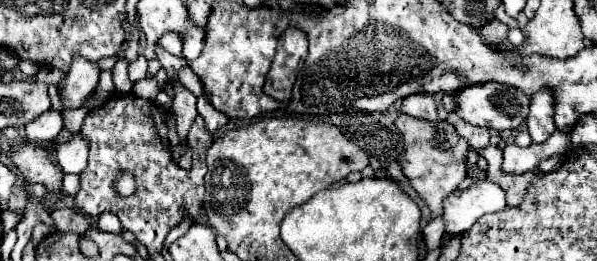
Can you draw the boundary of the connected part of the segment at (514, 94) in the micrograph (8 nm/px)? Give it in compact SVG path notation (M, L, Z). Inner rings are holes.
M499 82L471 84L461 90L455 90L453 102L455 102L453 112L459 118L463 118L465 122L469 122L473 126L487 126L487 128L493 128L499 132L507 130L507 128L519 128L521 122L527 118L527 110L529 110L529 98L525 94L521 94L519 90L515 90L507 84L499 84Z

